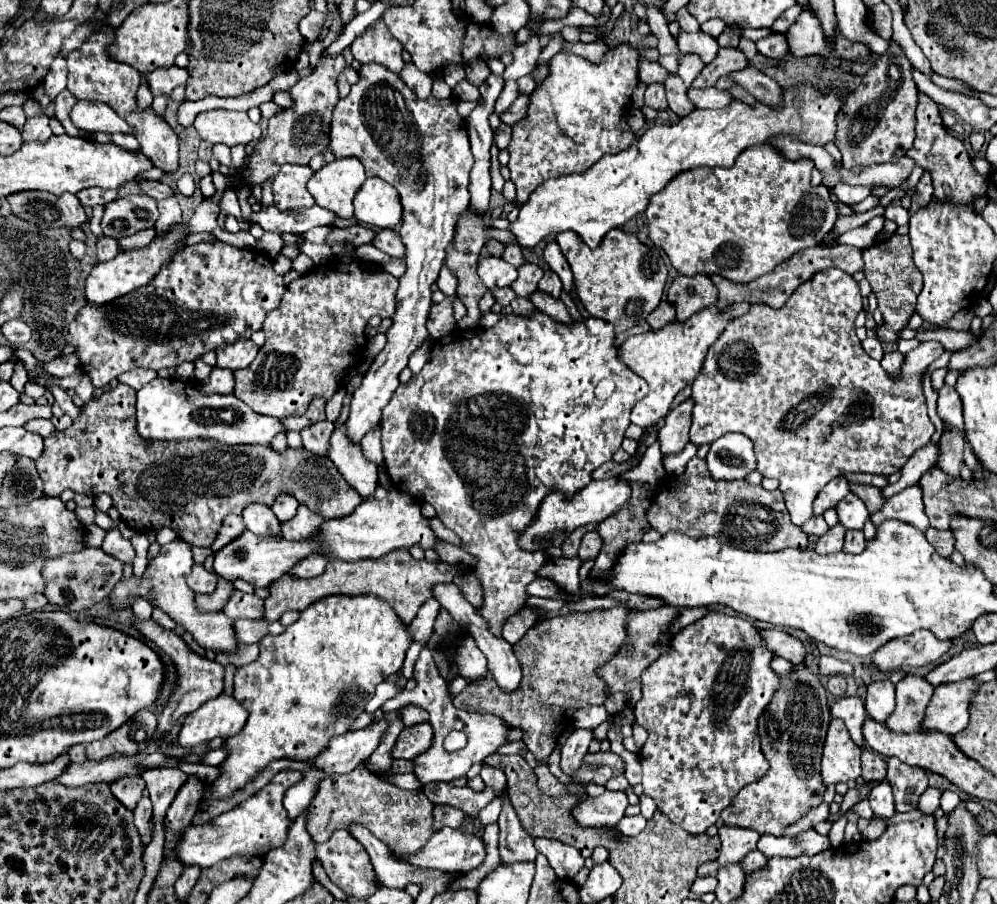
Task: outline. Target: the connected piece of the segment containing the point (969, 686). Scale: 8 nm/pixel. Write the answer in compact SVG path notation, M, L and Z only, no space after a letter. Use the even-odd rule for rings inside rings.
M962 680L952 684L940 684L928 704L924 726L926 730L940 730L948 734L962 732L968 724L968 700L980 686L980 680Z

